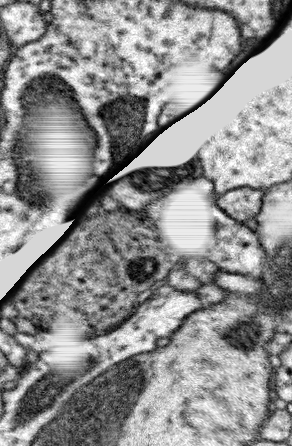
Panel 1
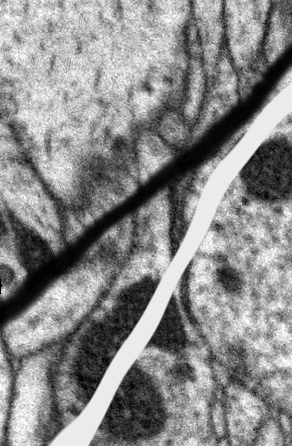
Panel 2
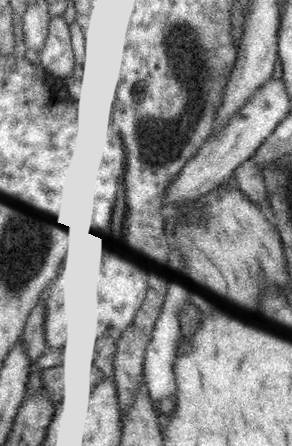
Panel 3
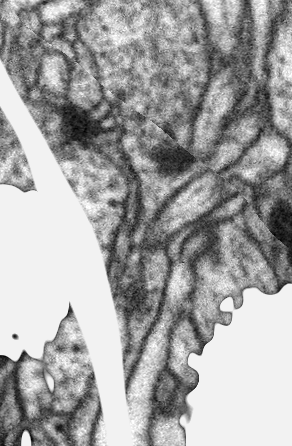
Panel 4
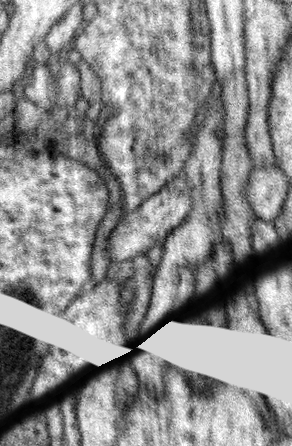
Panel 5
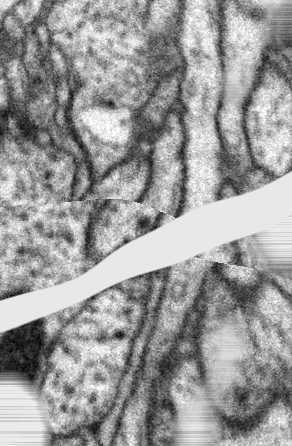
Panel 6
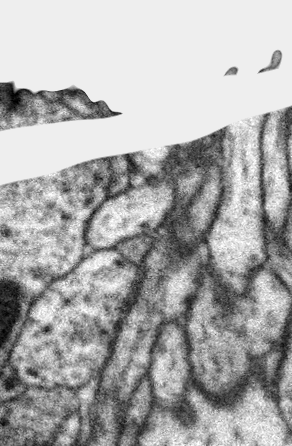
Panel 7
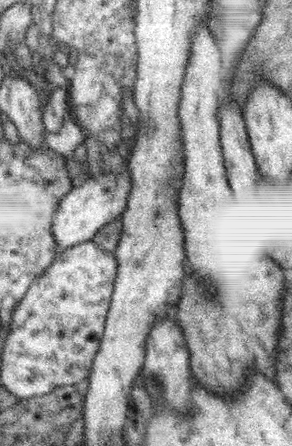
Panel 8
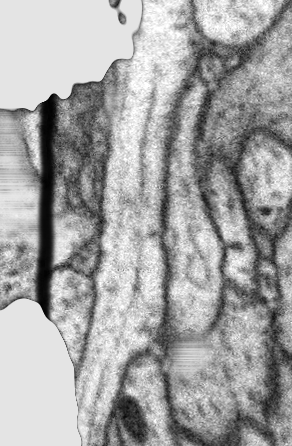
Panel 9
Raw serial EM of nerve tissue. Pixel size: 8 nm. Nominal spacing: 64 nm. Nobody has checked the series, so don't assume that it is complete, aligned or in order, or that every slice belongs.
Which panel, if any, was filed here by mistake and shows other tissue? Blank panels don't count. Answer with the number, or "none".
1

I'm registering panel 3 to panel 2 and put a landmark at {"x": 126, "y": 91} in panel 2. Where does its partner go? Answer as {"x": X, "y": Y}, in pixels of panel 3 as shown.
{"x": 222, "y": 332}

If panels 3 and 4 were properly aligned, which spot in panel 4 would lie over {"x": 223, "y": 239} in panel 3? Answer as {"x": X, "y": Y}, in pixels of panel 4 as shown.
{"x": 218, "y": 260}

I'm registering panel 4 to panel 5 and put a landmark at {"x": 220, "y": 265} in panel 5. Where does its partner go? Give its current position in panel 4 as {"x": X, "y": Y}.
{"x": 223, "y": 256}

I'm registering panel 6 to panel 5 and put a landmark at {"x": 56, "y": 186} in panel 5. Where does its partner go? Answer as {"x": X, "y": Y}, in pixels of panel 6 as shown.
{"x": 31, "y": 168}

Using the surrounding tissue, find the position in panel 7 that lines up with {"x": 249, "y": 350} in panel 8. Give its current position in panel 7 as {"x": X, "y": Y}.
{"x": 255, "y": 374}

